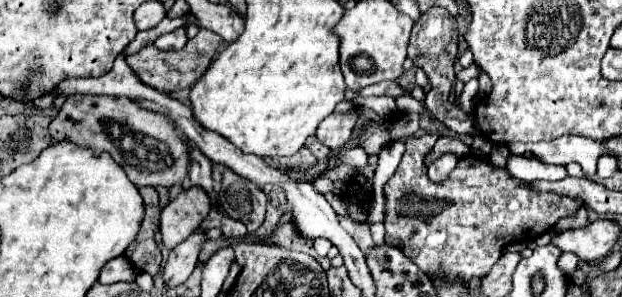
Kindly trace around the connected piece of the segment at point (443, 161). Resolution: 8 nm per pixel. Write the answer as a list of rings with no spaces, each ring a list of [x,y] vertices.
[[[451,154],[439,158],[439,160],[429,168],[429,178],[431,178],[433,182],[443,182],[443,180],[447,180],[447,176],[455,170],[457,162],[459,162],[459,158],[457,158],[457,156],[451,156]]]

